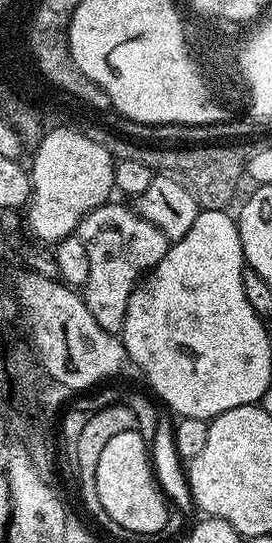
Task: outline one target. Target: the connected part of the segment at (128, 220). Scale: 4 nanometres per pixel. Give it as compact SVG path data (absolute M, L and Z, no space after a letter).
M107 201L92 209L78 223L76 234L88 249L88 279L81 288L82 300L88 305L88 313L96 317L96 325L110 335L118 335L124 325L124 313L128 297L134 286L150 268L164 257L168 240L156 225L144 221L133 206Z

